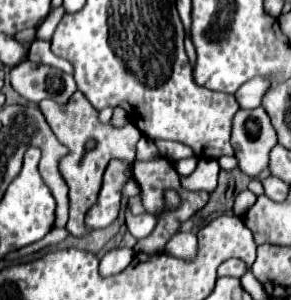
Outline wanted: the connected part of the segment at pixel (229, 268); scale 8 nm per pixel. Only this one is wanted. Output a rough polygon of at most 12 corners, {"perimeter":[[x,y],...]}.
{"perimeter":[[227,259],[217,275],[241,277],[247,265],[239,259]]}

